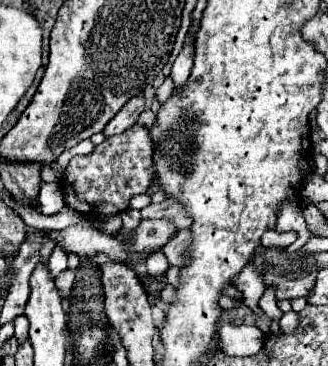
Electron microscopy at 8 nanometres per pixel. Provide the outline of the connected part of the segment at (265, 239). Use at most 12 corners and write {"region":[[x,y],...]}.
{"region":[[266,230],[262,234],[264,246],[290,246],[296,232]]}

